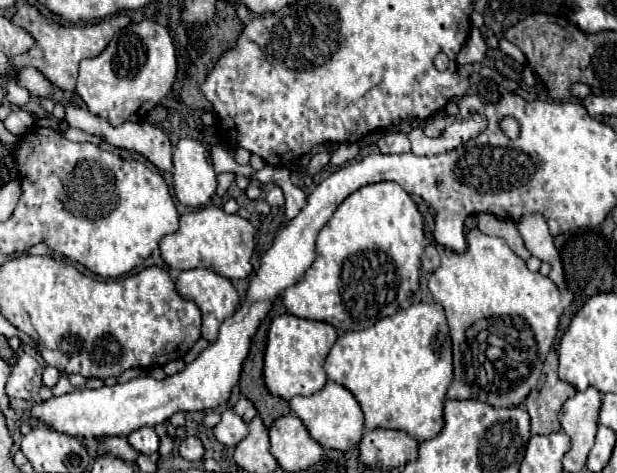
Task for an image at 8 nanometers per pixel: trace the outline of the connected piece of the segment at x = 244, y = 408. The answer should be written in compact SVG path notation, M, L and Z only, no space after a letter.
M241 397L239 401L237 401L237 405L233 407L233 411L237 413L237 415L241 415L247 423L257 415L257 409L255 409L255 405L247 399L247 397Z

